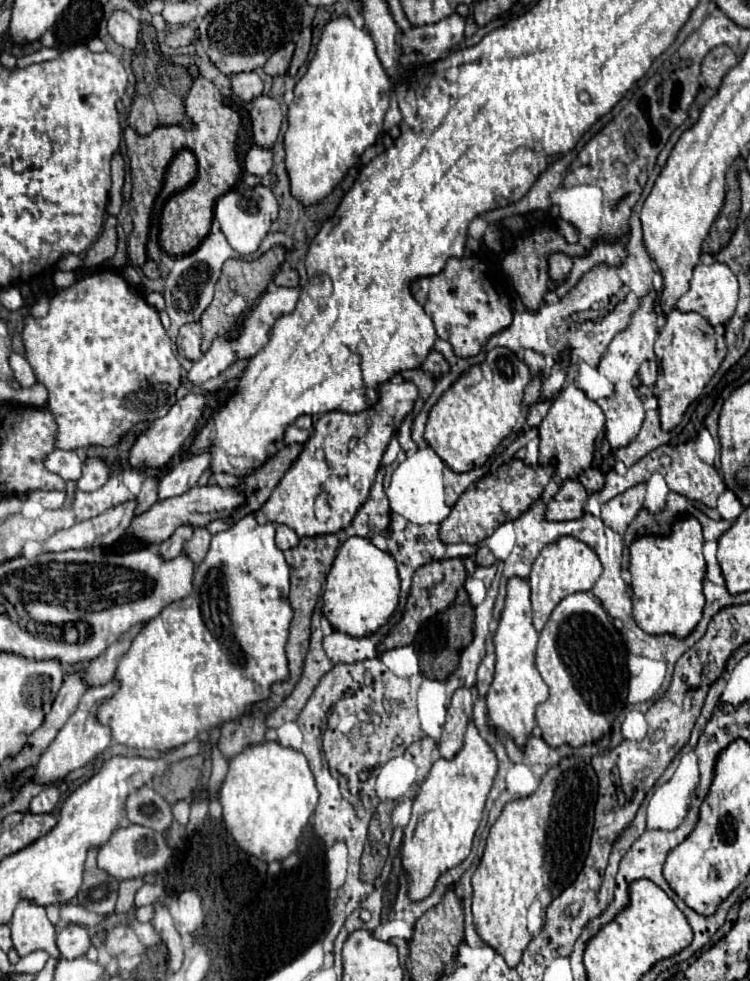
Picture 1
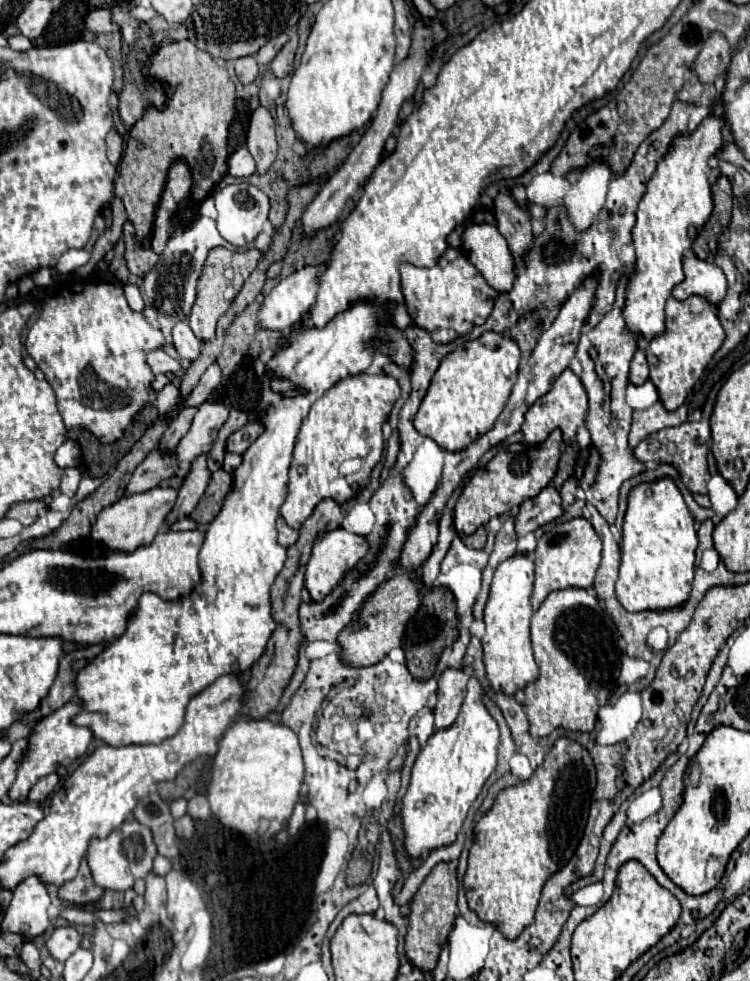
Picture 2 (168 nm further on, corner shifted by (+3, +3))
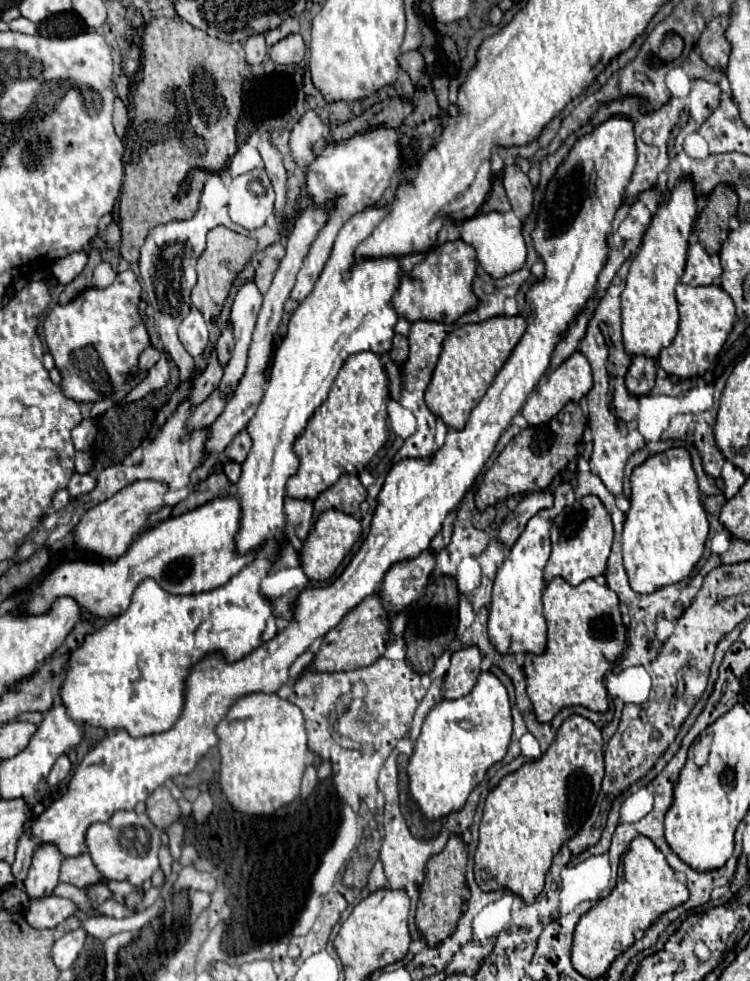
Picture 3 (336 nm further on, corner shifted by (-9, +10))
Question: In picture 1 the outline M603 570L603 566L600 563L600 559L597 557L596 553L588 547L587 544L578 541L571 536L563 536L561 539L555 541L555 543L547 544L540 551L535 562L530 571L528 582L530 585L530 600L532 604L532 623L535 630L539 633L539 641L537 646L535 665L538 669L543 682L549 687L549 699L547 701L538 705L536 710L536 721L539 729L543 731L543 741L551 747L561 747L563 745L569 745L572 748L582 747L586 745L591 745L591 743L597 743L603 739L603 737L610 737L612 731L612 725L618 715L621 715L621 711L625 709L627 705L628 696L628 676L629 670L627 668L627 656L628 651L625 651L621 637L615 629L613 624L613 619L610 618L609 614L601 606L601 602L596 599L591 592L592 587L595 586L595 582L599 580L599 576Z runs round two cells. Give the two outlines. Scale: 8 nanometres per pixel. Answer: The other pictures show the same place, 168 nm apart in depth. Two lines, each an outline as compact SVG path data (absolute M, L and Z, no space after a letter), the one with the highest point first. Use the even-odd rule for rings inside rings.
M563 536L555 543L547 544L540 551L530 571L530 600L532 604L532 623L535 630L543 630L553 609L568 595L577 592L591 592L603 570L600 559L587 544L571 536Z
M592 592L568 595L553 609L539 632L535 658L536 669L549 687L549 699L536 710L537 725L547 745L577 748L610 737L613 722L628 703L629 653L619 634Z

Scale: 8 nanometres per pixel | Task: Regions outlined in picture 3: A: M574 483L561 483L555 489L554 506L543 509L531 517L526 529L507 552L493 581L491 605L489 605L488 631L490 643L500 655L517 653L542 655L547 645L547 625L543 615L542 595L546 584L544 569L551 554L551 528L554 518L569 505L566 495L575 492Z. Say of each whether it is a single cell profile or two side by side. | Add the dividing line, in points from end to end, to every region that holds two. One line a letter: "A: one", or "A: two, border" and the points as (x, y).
A: one

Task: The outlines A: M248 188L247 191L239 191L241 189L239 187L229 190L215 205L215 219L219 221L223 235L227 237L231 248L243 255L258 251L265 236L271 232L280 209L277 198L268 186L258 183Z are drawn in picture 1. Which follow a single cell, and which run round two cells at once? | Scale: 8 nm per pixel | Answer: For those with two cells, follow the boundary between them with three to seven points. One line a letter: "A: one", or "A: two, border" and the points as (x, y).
A: one

